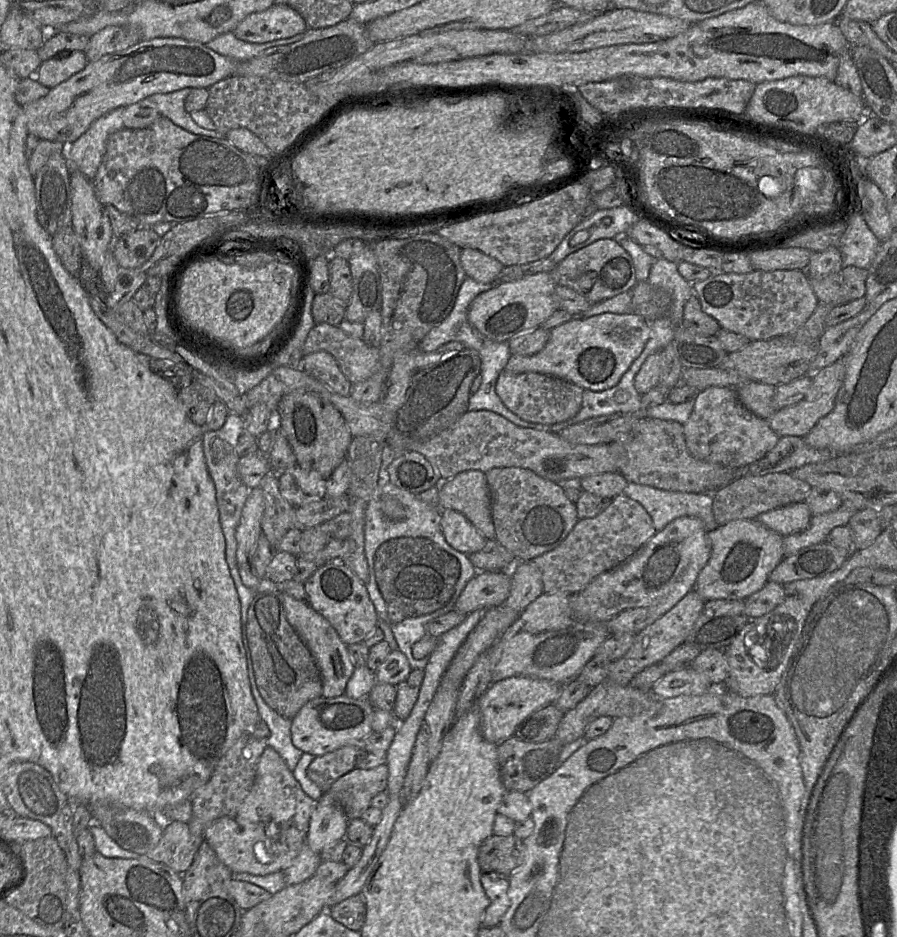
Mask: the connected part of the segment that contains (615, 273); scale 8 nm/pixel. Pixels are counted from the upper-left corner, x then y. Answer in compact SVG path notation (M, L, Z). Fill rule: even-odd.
M600 239L569 254L550 272L556 285L569 287L591 303L631 290L637 283L631 256L616 239Z

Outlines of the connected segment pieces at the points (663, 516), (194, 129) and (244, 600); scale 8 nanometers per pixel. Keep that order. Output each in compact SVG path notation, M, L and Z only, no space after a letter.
M628 482L622 494L645 509L656 532L679 517L700 519L707 532L718 527L712 512L713 493L672 492Z
M192 88L168 93L155 93L149 99L156 103L160 115L167 117L175 125L197 135L210 136L214 138L225 138L226 134L217 130L209 130L197 125L191 118L190 113L185 110L185 100Z
M229 413L224 425L220 429L214 430L214 431L207 430L207 431L204 431L204 434L203 434L203 452L204 452L205 461L206 461L209 475L212 478L214 485L215 485L216 501L217 501L218 510L219 510L219 520L220 520L220 525L222 528L224 538L225 538L225 559L226 559L226 562L227 562L227 565L230 571L230 575L233 579L233 582L234 582L234 585L235 585L235 588L237 590L239 600L240 600L241 635L242 635L242 618L247 618L248 608L249 608L250 602L252 601L254 593L255 593L255 590L249 589L242 583L240 575L239 575L239 571L237 567L237 559L236 559L237 541L235 537L235 532L236 532L236 528L241 518L242 509L244 507L244 504L247 500L247 497L250 491L250 488L248 488L240 479L240 476L237 470L237 465L238 465L240 457L236 453L236 445L238 443L238 439L240 435L242 434L244 430L245 430L244 429L244 419L235 413Z

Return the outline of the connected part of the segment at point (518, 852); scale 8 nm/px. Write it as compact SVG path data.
M493 834L482 842L478 850L481 873L499 873L509 877L523 863L523 859L523 841L514 834Z

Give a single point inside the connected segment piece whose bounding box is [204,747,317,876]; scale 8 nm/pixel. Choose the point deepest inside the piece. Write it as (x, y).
(266, 833)

